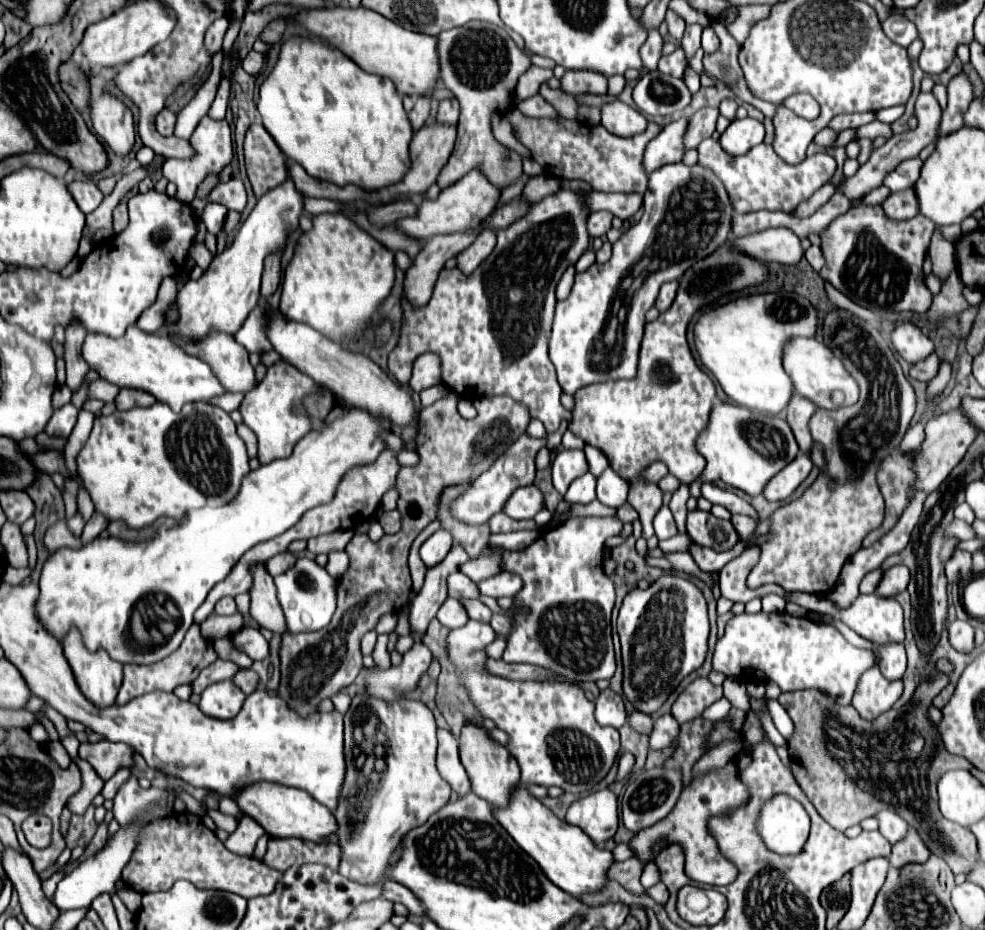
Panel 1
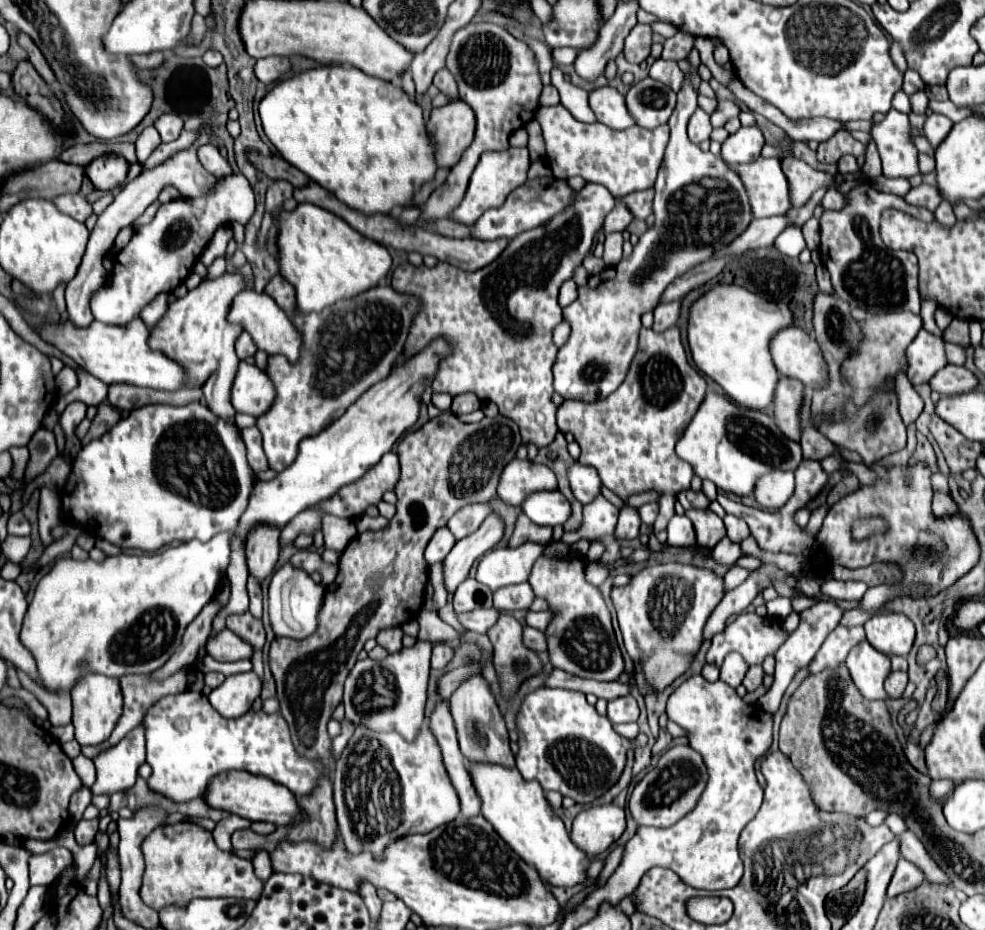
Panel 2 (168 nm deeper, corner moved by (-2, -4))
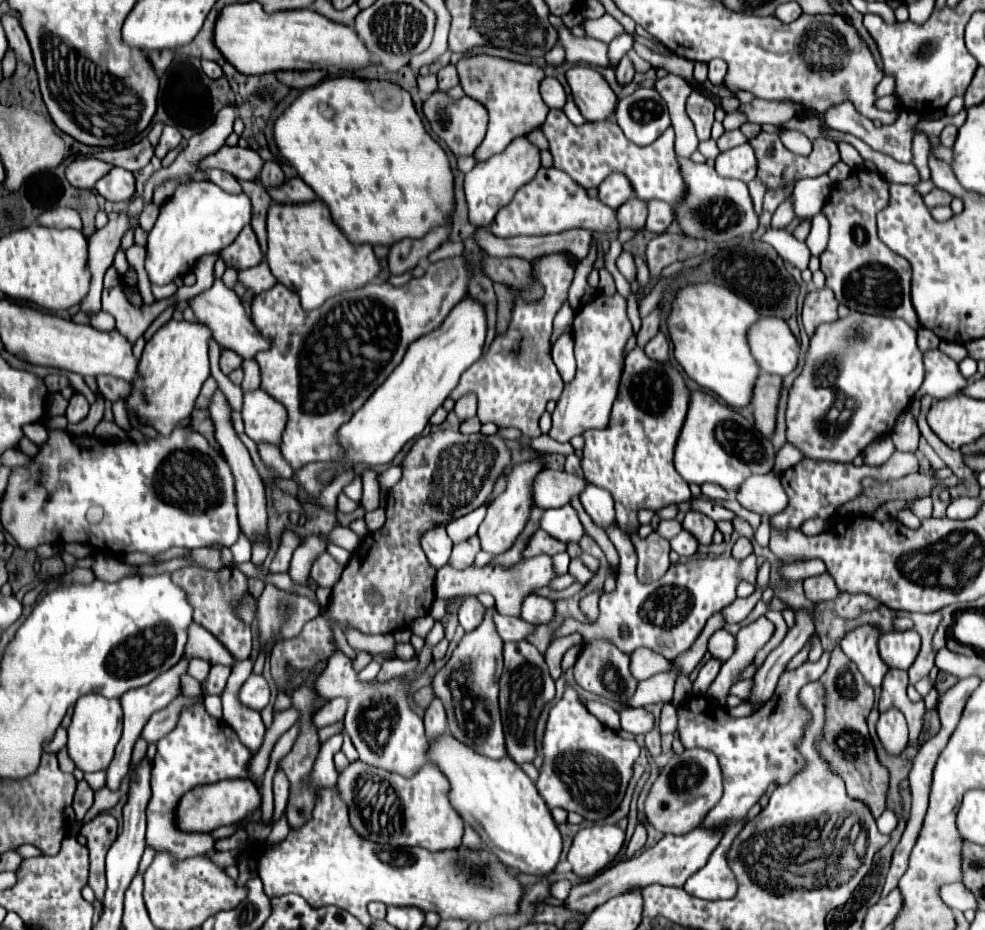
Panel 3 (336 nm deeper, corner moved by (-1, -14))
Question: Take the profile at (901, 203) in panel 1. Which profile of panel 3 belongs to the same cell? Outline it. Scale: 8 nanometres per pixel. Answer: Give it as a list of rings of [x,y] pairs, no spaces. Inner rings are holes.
[[[933,188],[933,190],[925,196],[927,208],[941,206],[941,204],[951,204],[951,200],[953,200],[953,196],[951,196],[947,190],[941,190],[941,188]]]

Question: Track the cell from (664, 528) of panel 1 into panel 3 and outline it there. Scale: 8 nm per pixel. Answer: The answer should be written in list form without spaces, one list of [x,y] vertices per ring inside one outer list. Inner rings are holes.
[[[681,530],[671,540],[671,550],[675,550],[681,558],[691,558],[697,552],[697,546],[699,546],[699,542],[687,530]]]

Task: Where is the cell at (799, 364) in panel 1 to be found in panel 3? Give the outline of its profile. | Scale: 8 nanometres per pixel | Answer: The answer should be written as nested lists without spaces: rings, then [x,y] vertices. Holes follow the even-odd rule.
[[[761,316],[749,328],[749,348],[763,372],[787,376],[797,366],[799,344],[783,318]]]

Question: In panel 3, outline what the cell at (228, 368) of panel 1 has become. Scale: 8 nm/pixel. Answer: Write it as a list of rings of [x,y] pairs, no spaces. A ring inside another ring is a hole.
[[[263,390],[247,392],[243,396],[245,434],[255,442],[281,444],[281,434],[287,422],[287,410]]]

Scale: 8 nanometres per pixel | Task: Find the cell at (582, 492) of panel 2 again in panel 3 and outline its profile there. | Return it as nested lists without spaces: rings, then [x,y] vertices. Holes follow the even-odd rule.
[[[587,484],[585,490],[581,492],[581,504],[599,528],[605,530],[605,526],[613,526],[615,510],[613,510],[613,498],[607,490]]]

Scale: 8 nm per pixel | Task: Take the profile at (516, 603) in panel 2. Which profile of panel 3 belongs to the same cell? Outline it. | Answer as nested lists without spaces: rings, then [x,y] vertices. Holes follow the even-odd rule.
[[[539,594],[527,596],[521,606],[521,618],[531,624],[549,624],[553,616],[555,616],[555,602]]]

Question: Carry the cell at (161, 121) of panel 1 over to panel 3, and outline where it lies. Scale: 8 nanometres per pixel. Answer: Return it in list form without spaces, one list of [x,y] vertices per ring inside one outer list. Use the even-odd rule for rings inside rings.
[[[165,126],[163,134],[161,134],[161,140],[159,140],[157,148],[155,148],[155,156],[157,156],[159,160],[163,160],[165,154],[167,154],[169,150],[177,148],[181,140],[183,140],[183,138],[181,138],[181,132],[179,132],[177,128],[173,128],[173,126]]]

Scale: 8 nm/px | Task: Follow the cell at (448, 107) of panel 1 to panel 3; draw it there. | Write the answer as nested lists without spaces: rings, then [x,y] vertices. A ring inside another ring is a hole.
[[[455,64],[441,66],[439,72],[437,72],[437,80],[439,80],[439,90],[449,90],[455,84],[459,84],[459,76],[457,76],[457,70],[455,70]]]

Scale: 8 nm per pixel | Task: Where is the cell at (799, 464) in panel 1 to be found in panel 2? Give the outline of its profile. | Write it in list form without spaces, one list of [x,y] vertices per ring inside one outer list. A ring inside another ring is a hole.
[[[770,472],[756,482],[754,498],[764,508],[782,508],[794,492],[794,472]]]

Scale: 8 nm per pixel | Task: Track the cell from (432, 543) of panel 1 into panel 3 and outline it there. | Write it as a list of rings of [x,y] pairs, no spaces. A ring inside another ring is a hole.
[[[435,526],[433,530],[427,530],[421,538],[421,548],[435,568],[441,568],[449,562],[451,546],[453,546],[453,542],[447,536],[445,526]]]

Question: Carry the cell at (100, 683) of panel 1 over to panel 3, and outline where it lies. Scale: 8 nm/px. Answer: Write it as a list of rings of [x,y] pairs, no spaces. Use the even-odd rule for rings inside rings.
[[[99,694],[83,696],[75,704],[75,712],[73,712],[71,724],[67,728],[67,732],[69,732],[69,742],[67,742],[69,758],[75,762],[75,766],[81,772],[107,770],[109,762],[113,760],[115,746],[121,738],[121,728],[123,728],[123,712],[121,712],[119,700],[107,700]]]

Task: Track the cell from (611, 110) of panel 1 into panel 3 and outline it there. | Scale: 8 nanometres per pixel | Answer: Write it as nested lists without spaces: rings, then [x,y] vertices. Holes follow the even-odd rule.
[[[573,64],[567,70],[567,82],[571,86],[571,96],[585,120],[599,122],[611,118],[617,106],[617,96],[595,68]]]

